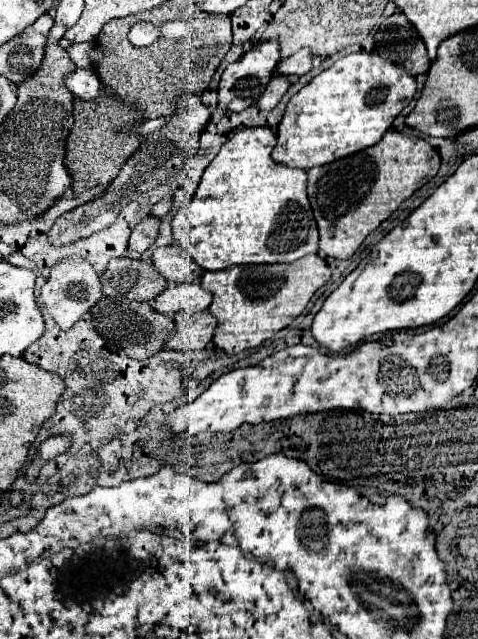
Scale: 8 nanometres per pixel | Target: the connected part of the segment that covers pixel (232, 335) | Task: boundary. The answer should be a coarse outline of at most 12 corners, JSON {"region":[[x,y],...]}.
{"region":[[326,259],[202,275],[216,347],[288,327],[328,283]]}

